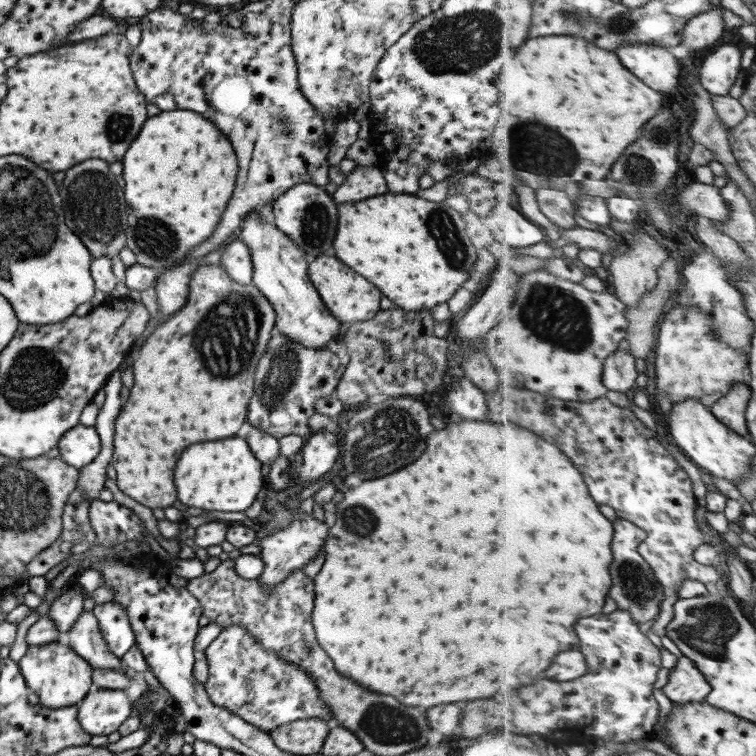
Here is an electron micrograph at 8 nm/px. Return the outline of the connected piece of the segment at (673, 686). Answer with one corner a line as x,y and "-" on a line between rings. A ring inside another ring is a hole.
685,655
672,668
669,681
661,689
675,705
705,701
712,691
711,684
703,676
703,672

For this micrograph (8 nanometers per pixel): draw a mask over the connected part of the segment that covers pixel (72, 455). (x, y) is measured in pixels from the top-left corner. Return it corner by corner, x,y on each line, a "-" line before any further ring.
77,423
63,433
58,443
59,458
73,468
80,469
96,457
100,440
94,427

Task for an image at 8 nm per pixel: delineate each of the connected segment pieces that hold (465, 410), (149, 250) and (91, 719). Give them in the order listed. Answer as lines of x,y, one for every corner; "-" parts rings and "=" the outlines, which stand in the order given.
461,377
451,384
445,396
445,404
449,406
449,412
459,414
461,418
469,420
485,420
487,403
484,392
478,389
469,379
=
172,110
159,111
157,116
151,116
145,120
145,124
141,126
137,138
133,140
133,144
129,146
129,150
123,156
123,180
125,180
125,202
126,206
126,222
125,225
125,244
126,248
130,249
135,255
136,263
142,264
147,268
154,268
158,272
162,272
169,267
175,266
177,263
185,259
187,254
191,254
197,248
197,244
201,246
201,242
208,240
216,229
216,224
219,222
219,216
231,196
233,190
233,182
235,182
235,172
238,166
236,163
235,154
231,150
231,144
227,142
227,138
211,122
207,122
205,118
201,118
201,113
195,113
190,110
=
97,689
88,692
77,704
77,720
85,734
107,736
133,714
133,704
122,690

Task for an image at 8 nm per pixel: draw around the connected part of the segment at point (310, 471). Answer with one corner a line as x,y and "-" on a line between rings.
321,429
306,437
301,447
301,467
293,482
313,481
331,470
337,458
336,432

